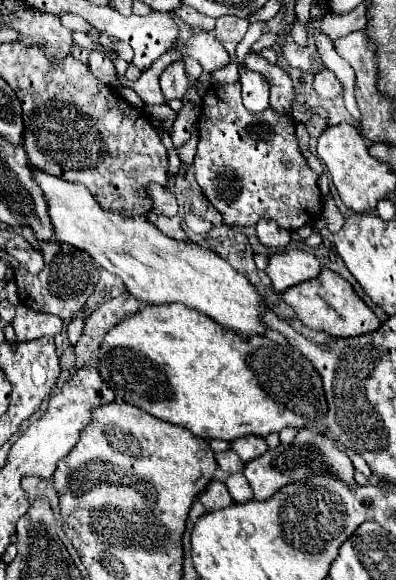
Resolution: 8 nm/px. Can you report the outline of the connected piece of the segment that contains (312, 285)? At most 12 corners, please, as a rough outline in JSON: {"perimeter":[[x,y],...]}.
{"perimeter":[[327,267],[283,299],[307,327],[355,337],[379,327],[351,283]]}

